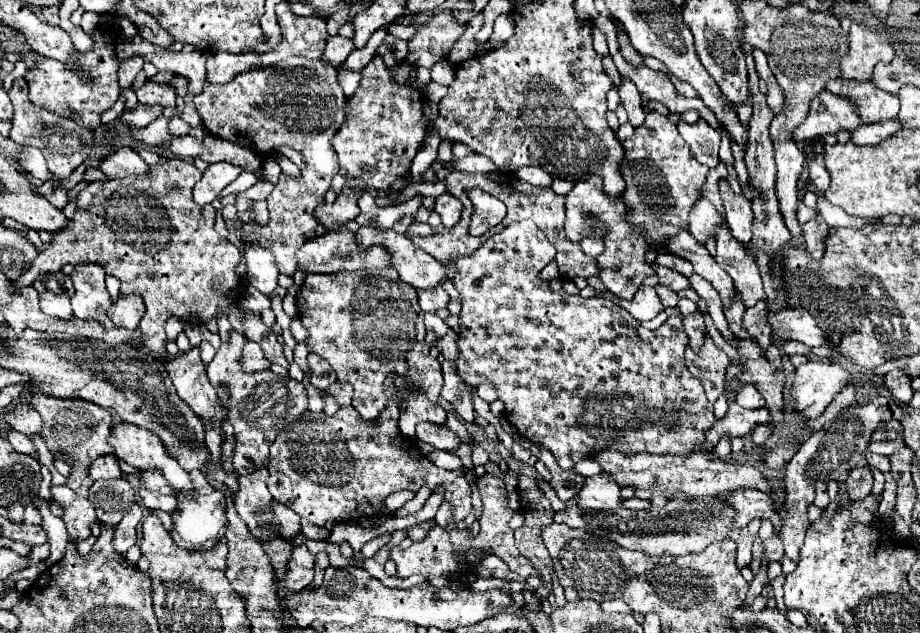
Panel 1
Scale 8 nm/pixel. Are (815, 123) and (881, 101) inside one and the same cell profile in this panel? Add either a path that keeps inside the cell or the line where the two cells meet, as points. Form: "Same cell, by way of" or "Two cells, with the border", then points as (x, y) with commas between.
Two cells, with the border (825, 89), (830, 94), (835, 94), (854, 102), (863, 125)

